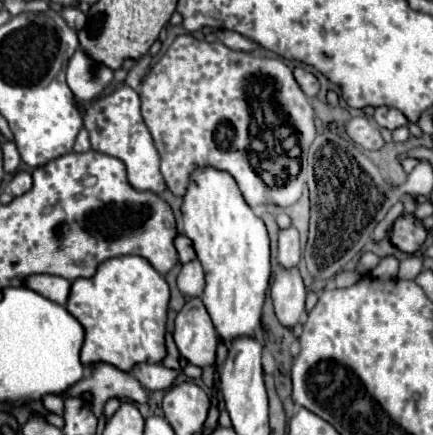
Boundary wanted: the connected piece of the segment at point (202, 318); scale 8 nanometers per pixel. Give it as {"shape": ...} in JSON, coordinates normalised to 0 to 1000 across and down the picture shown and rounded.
{"shape":[[[441,685],[404,731],[404,791],[427,832],[473,846],[497,837],[501,768],[478,708],[460,685]]]}

